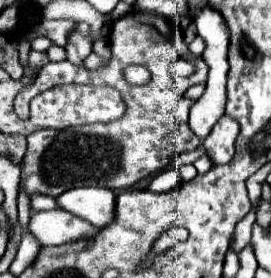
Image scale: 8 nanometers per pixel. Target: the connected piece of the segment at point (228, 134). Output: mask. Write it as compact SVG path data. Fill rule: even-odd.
M224 115L210 135L202 141L202 147L206 149L212 165L226 165L236 153L236 135L238 135L238 123Z

